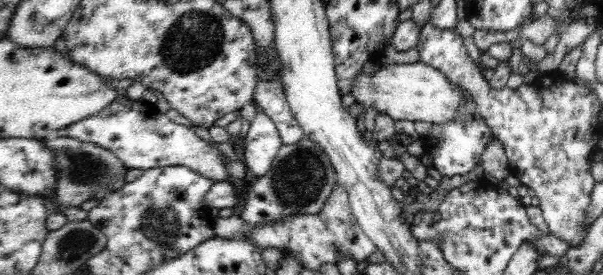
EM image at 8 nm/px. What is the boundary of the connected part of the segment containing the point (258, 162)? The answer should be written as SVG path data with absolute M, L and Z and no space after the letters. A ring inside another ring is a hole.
M254 99L250 102L253 103L255 114L244 139L243 162L250 179L257 179L271 170L271 164L277 158L282 142L271 117L265 114Z

